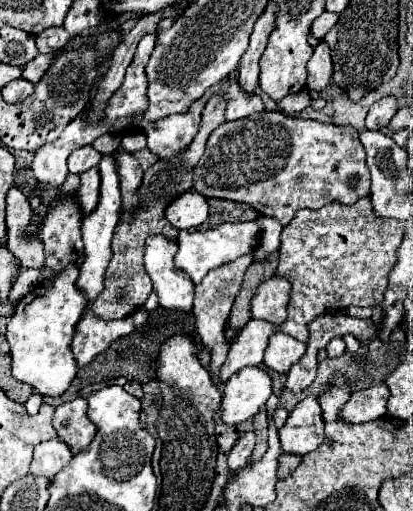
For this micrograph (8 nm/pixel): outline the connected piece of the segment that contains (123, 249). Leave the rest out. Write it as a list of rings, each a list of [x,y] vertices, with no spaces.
[[[215,94],[211,96],[211,100],[205,104],[203,110],[203,118],[201,118],[201,126],[199,132],[195,136],[195,140],[191,142],[191,146],[187,150],[183,150],[183,154],[177,154],[175,158],[167,158],[167,160],[157,160],[143,176],[143,184],[137,190],[139,198],[141,198],[141,208],[135,214],[121,214],[121,220],[115,228],[115,236],[113,236],[113,256],[105,274],[105,290],[103,294],[95,300],[93,304],[93,312],[95,316],[103,318],[103,320],[119,320],[125,318],[133,312],[139,310],[139,306],[147,300],[149,292],[153,290],[151,286],[151,278],[143,266],[143,246],[147,236],[151,234],[163,234],[169,238],[177,238],[177,230],[167,222],[165,218],[165,208],[167,204],[177,198],[179,194],[191,190],[193,184],[193,166],[199,162],[203,150],[205,150],[205,142],[209,138],[209,134],[221,126],[225,122],[225,106],[227,100],[223,98],[223,94]]]

